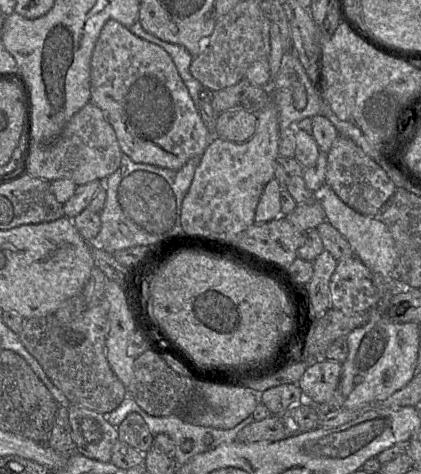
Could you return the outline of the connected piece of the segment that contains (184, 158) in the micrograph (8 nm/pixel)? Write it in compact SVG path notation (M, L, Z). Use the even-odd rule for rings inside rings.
M108 20L104 24L96 41L91 57L90 70L90 102L102 110L107 121L115 131L122 152L129 156L134 162L150 164L171 170L178 170L182 168L191 158L202 156L212 139L212 135L207 129L207 126L201 118L200 112L190 97L189 91L183 83L172 58L163 48L139 38L119 22L115 20Z

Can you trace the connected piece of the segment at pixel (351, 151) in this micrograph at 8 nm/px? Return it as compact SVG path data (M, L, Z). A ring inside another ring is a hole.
M338 135L327 153L325 184L350 208L378 216L381 207L393 196L396 186L383 168L354 142Z

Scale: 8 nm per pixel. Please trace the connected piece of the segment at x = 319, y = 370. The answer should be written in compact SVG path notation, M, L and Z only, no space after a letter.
M327 359L311 362L298 386L315 403L329 403L338 389L342 363Z

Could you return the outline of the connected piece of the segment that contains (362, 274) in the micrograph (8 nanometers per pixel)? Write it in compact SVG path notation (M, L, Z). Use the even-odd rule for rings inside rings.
M355 255L338 260L329 288L332 309L354 312L370 310L380 300L373 273Z

